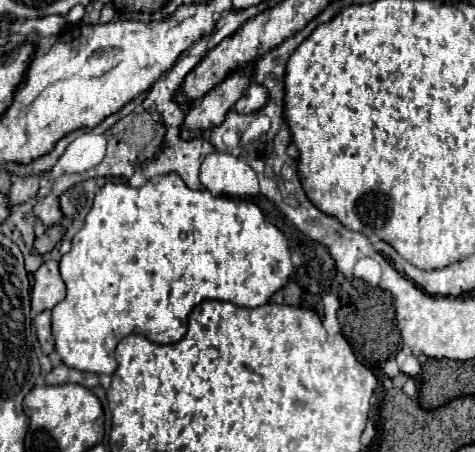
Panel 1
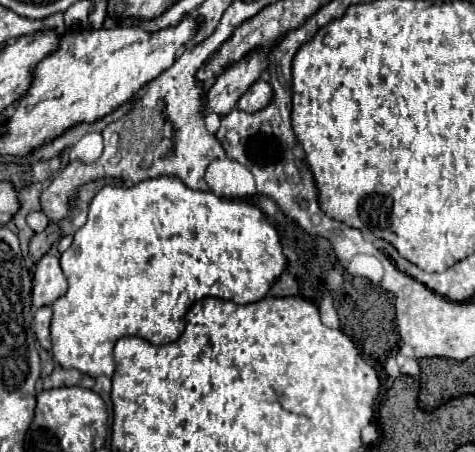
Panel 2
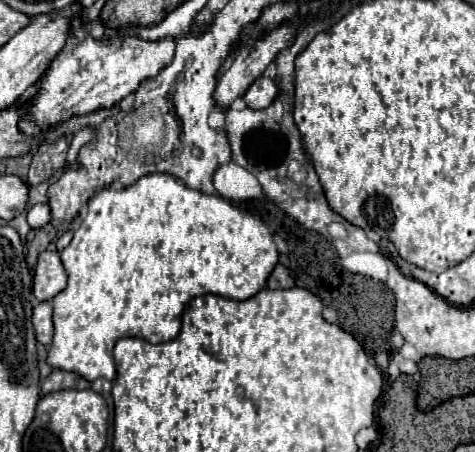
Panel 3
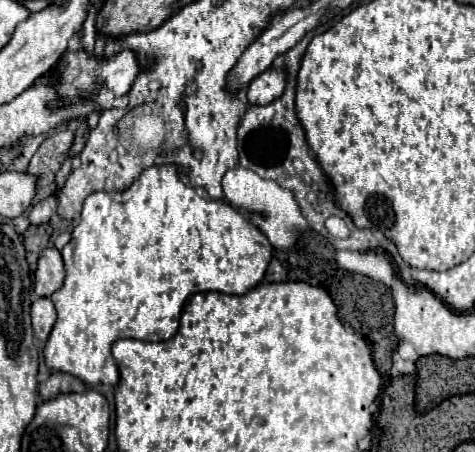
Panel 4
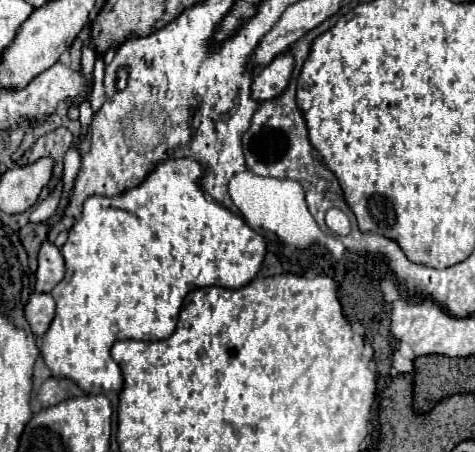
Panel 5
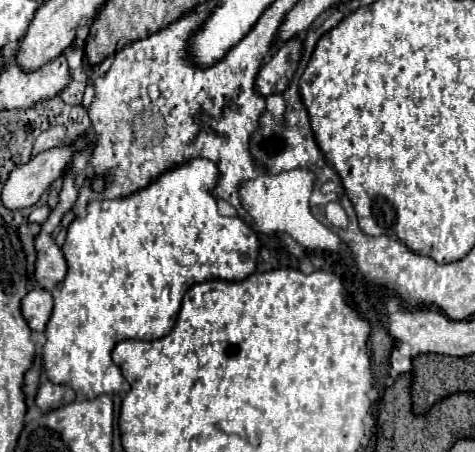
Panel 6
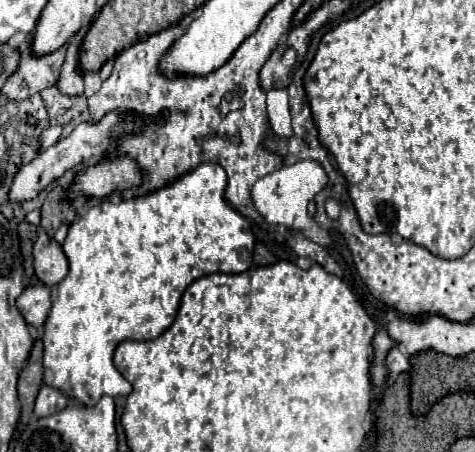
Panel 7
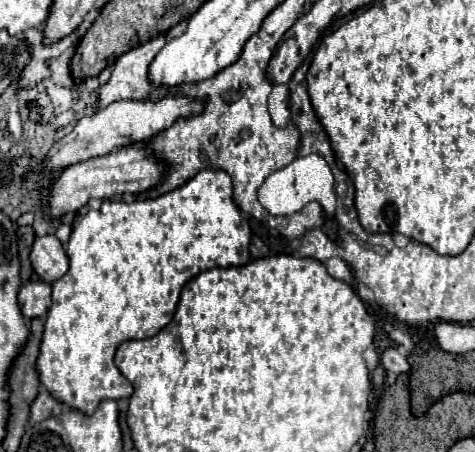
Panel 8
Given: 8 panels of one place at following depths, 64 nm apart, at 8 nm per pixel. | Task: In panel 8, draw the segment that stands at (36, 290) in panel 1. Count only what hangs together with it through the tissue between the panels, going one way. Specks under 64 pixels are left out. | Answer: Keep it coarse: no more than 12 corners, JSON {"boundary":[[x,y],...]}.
{"boundary":[[56,236],[36,238],[30,260],[48,284],[68,272]]}

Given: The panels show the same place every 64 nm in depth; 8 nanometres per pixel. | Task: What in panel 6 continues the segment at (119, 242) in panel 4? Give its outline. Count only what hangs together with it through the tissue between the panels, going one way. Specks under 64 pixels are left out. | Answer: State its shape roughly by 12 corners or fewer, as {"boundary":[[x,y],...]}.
{"boundary":[[190,160],[68,228],[42,360],[128,392],[112,350],[158,340],[258,236]]}

